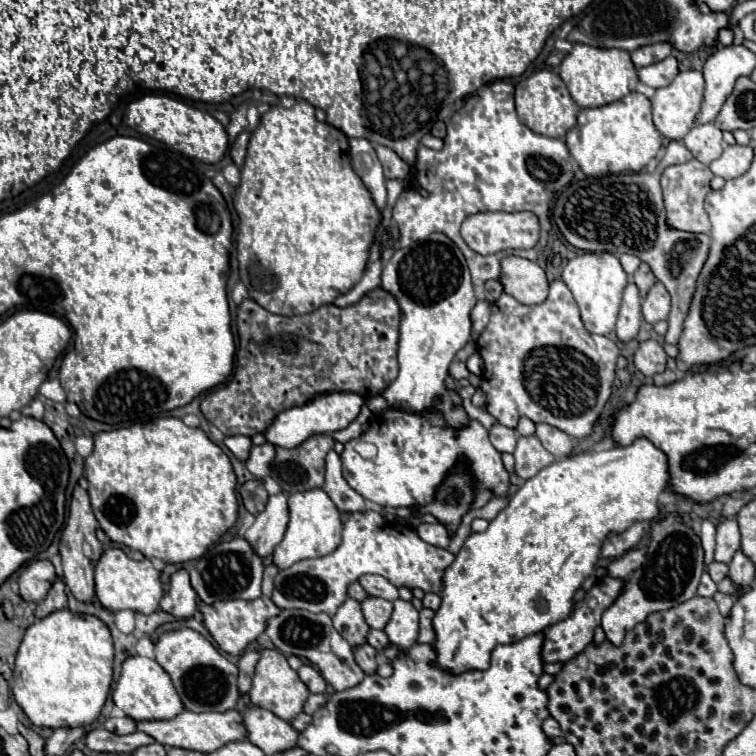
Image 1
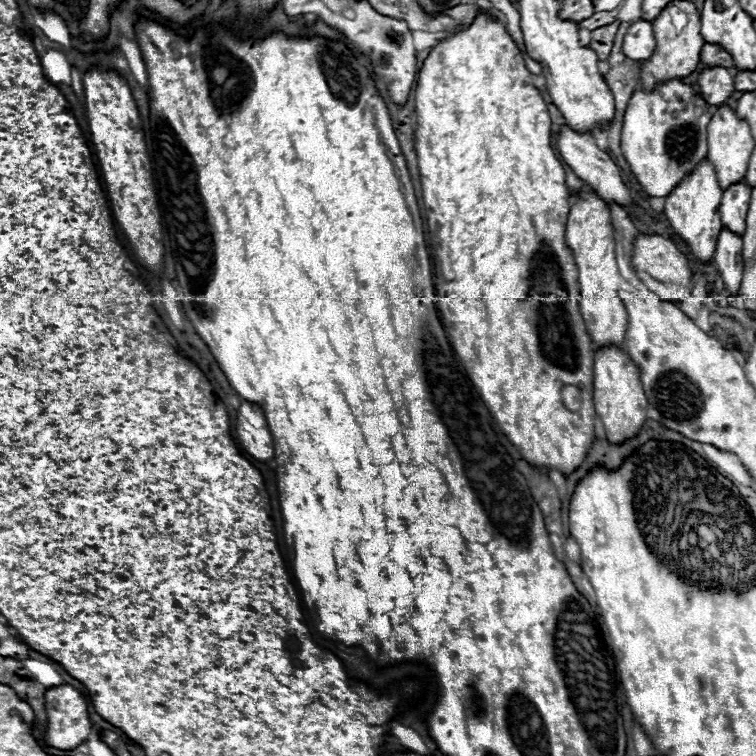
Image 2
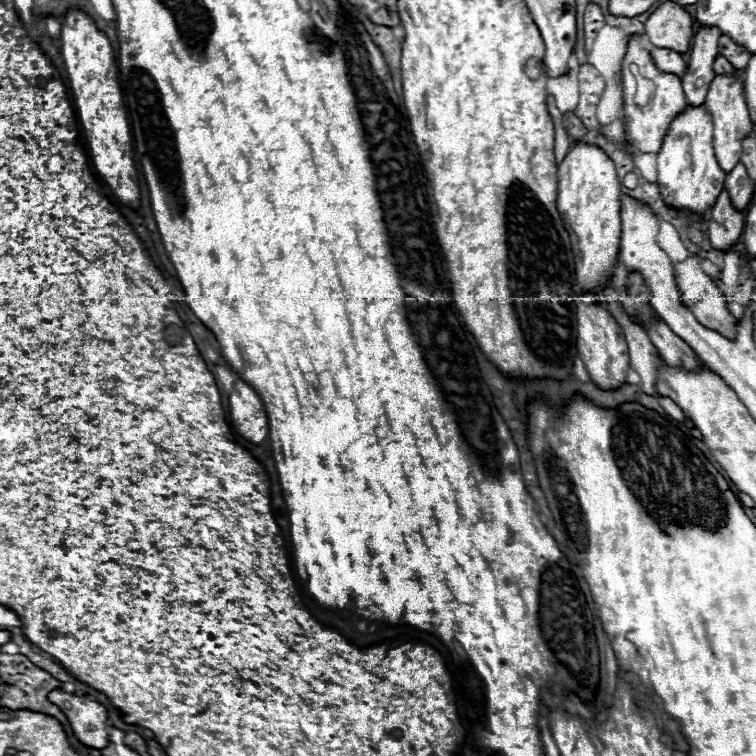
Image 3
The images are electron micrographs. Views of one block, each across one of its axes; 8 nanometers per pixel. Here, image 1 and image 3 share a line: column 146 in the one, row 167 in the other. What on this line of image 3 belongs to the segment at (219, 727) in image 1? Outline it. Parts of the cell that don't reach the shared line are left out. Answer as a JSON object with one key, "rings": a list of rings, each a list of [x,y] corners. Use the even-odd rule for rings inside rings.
{"rings":[[[716,76],[710,84],[708,96],[704,100],[704,108],[710,112],[712,116],[712,124],[714,124],[714,154],[716,160],[720,164],[720,168],[728,174],[742,156],[742,140],[746,136],[752,134],[754,124],[750,120],[748,114],[748,106],[744,100],[744,86],[740,82],[738,76]]]}

